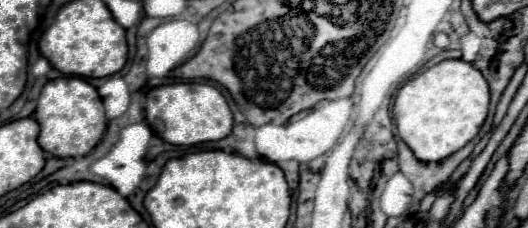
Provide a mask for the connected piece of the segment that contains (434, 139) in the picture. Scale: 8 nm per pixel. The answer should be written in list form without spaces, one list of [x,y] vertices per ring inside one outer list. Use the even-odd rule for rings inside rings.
[[[450,59],[410,79],[398,91],[392,111],[400,139],[420,161],[430,163],[450,157],[472,141],[488,115],[488,105],[490,91],[482,73],[462,59]]]

